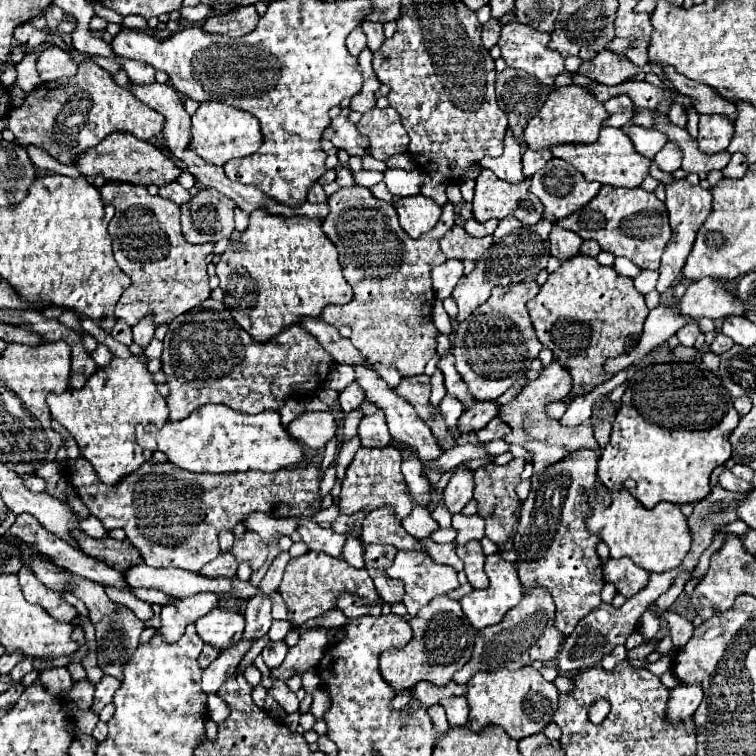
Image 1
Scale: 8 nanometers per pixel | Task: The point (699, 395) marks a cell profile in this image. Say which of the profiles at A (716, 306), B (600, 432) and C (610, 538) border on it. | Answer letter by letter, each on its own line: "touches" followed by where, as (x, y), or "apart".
A: apart
B: touches (609, 435)
C: touches (636, 497)

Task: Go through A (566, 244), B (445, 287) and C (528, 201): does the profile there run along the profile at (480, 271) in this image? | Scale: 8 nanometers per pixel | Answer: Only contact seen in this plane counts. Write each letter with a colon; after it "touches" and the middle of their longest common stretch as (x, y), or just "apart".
A: touches (547, 239)
B: touches (456, 284)
C: touches (520, 220)

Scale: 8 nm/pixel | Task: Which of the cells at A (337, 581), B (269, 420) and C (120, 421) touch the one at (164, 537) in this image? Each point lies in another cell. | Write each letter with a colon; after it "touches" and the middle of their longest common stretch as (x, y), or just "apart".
A: touches (324, 553)
B: touches (232, 472)
C: touches (98, 476)

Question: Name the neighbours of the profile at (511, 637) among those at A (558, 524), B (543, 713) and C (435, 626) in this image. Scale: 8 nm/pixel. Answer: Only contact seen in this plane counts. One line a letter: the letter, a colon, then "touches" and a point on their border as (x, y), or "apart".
A: touches (554, 605)
B: touches (498, 670)
C: touches (470, 656)

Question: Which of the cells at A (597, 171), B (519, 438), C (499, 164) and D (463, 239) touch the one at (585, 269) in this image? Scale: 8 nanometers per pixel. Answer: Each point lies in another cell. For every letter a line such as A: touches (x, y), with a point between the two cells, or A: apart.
A: apart
B: touches (569, 370)
C: apart
D: apart

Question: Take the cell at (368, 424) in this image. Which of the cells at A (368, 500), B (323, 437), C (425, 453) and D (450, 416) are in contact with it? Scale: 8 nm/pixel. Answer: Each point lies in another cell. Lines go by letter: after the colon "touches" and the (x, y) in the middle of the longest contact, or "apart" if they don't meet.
A: touches (376, 448)
B: apart
C: touches (386, 424)
D: apart

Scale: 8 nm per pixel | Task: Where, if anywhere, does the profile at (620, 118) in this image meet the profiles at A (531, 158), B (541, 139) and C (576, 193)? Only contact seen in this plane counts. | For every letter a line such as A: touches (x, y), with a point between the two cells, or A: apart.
A: apart
B: touches (607, 113)
C: apart

